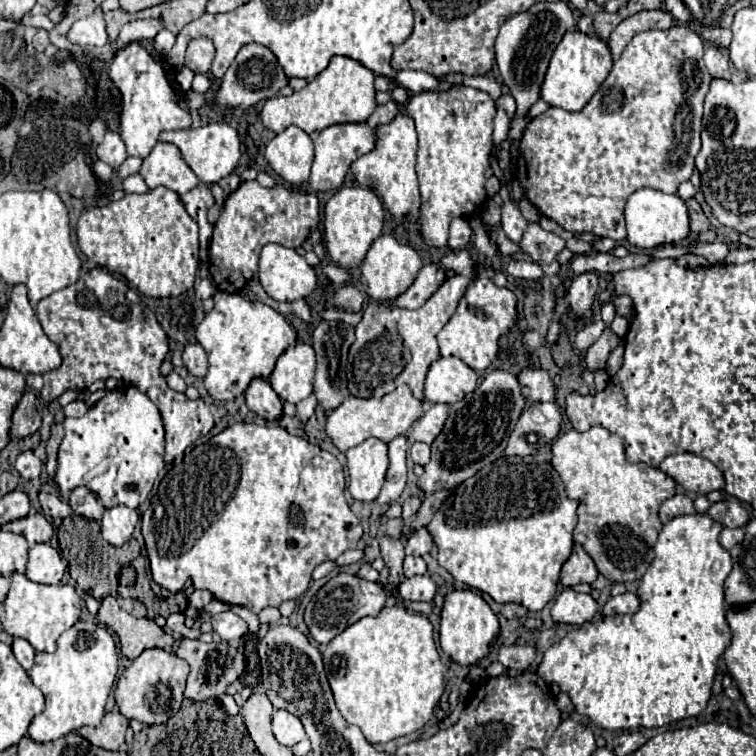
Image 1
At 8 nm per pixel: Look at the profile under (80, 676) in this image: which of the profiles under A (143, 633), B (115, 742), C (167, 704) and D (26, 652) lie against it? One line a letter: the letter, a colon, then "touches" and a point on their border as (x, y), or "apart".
A: touches (102, 624)
B: touches (92, 725)
C: touches (116, 678)
D: touches (33, 660)

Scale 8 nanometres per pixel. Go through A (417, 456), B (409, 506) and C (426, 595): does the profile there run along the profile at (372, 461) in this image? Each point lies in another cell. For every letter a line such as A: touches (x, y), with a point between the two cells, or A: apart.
A: apart
B: apart
C: apart

